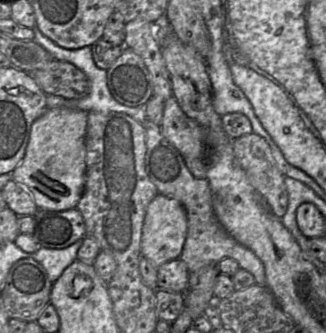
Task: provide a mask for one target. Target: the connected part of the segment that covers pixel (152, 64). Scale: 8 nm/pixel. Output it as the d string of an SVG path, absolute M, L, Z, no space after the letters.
M134 19L125 23L125 47L138 54L147 67L151 78L153 95L164 101L173 95L171 81L155 35L154 23Z

